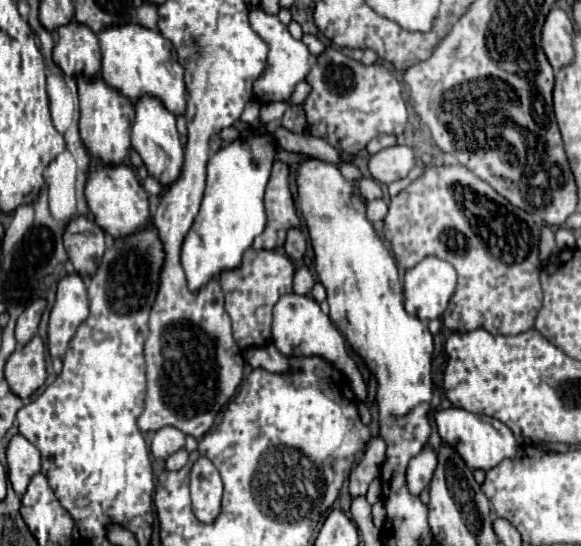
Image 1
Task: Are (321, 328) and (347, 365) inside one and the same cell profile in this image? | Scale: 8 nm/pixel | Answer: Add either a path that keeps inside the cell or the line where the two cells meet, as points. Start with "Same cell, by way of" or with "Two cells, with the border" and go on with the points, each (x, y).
Same cell, by way of (338, 343)

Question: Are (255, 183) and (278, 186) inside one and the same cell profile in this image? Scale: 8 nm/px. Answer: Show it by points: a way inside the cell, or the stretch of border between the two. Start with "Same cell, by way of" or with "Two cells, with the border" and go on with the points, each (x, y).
Two cells, with the border (253, 247), (255, 239), (264, 232), (267, 224), (264, 206), (265, 189), (269, 182), (275, 159)

